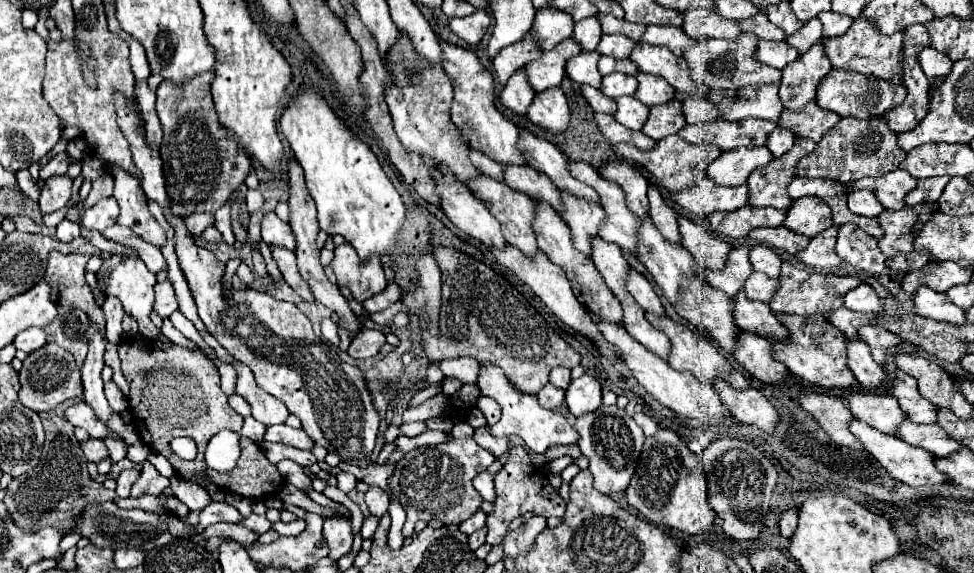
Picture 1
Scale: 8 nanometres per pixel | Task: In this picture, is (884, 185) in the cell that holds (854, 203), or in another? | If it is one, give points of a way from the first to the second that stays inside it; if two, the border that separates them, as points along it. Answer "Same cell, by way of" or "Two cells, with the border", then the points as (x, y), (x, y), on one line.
Two cells, with the border (848, 191), (871, 190), (877, 197), (877, 200), (883, 205), (883, 208), (886, 209)

